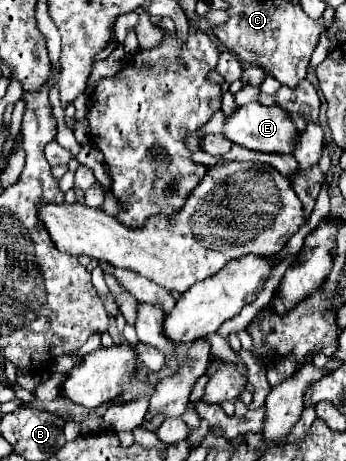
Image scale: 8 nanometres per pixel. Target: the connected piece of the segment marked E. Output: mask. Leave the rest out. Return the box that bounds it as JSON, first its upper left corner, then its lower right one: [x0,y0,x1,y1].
[221,102,297,154]

